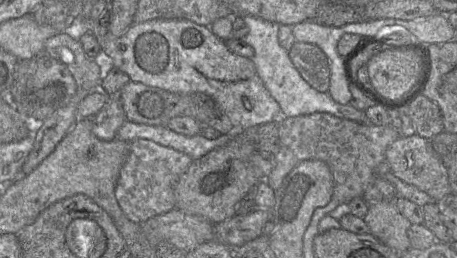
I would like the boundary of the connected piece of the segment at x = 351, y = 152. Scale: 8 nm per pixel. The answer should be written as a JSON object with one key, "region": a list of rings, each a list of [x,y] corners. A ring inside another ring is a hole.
{"region":[[[328,113],[285,118],[279,125],[280,148],[275,155],[276,164],[266,182],[276,192],[300,162],[321,160],[329,166],[333,176],[332,198],[336,198],[339,204],[348,204],[352,199],[363,196],[376,176],[376,168],[386,160],[387,148],[398,137],[399,131],[391,125],[358,123]]]}

